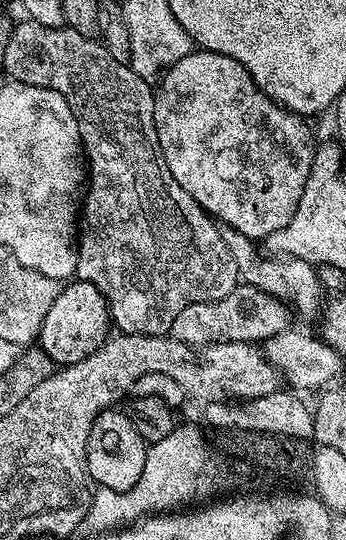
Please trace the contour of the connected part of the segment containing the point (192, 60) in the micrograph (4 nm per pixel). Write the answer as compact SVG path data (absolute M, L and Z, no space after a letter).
M202 48L192 49L190 54L168 66L162 75L155 94L155 127L157 140L161 144L161 156L165 156L165 164L169 164L169 172L173 172L173 180L193 196L193 200L206 214L210 214L216 223L236 230L252 240L265 240L273 232L285 228L289 220L293 220L293 212L297 212L297 204L301 200L301 192L305 192L305 184L309 180L309 172L313 164L317 138L311 135L311 126L306 117L286 110L284 106L273 101L251 78L250 72L237 60L224 54Z

